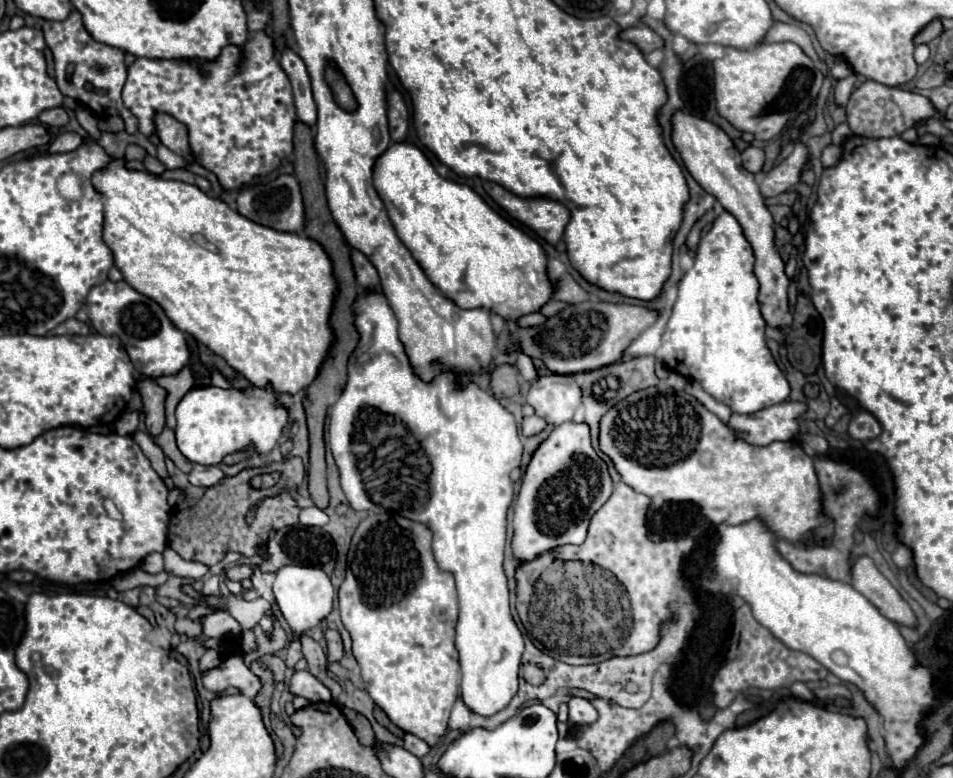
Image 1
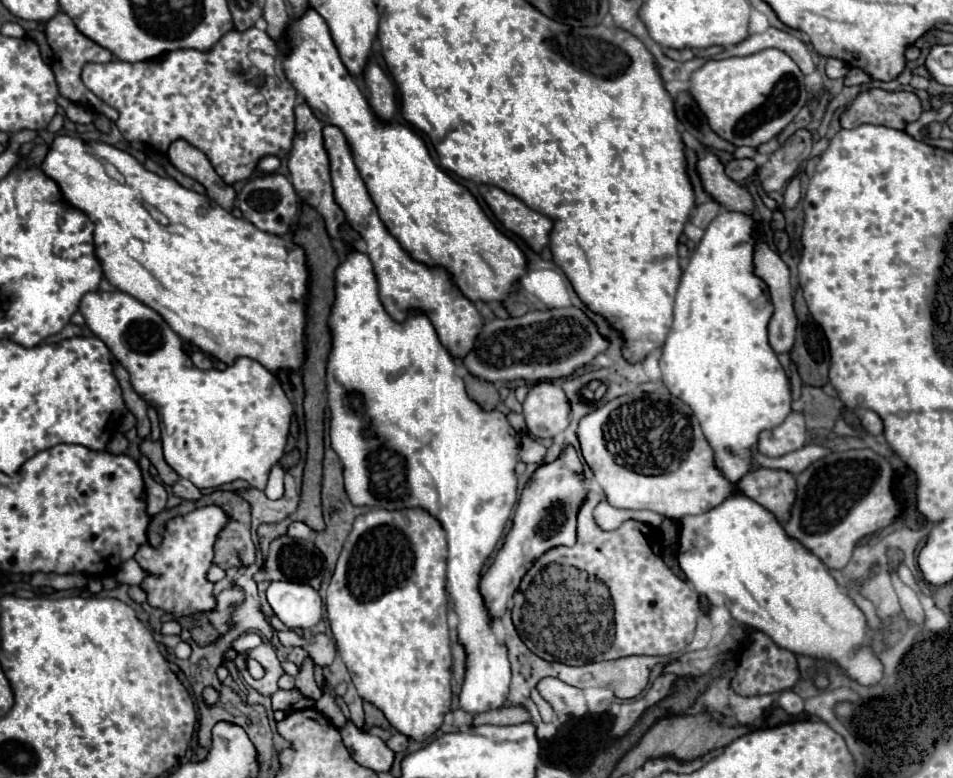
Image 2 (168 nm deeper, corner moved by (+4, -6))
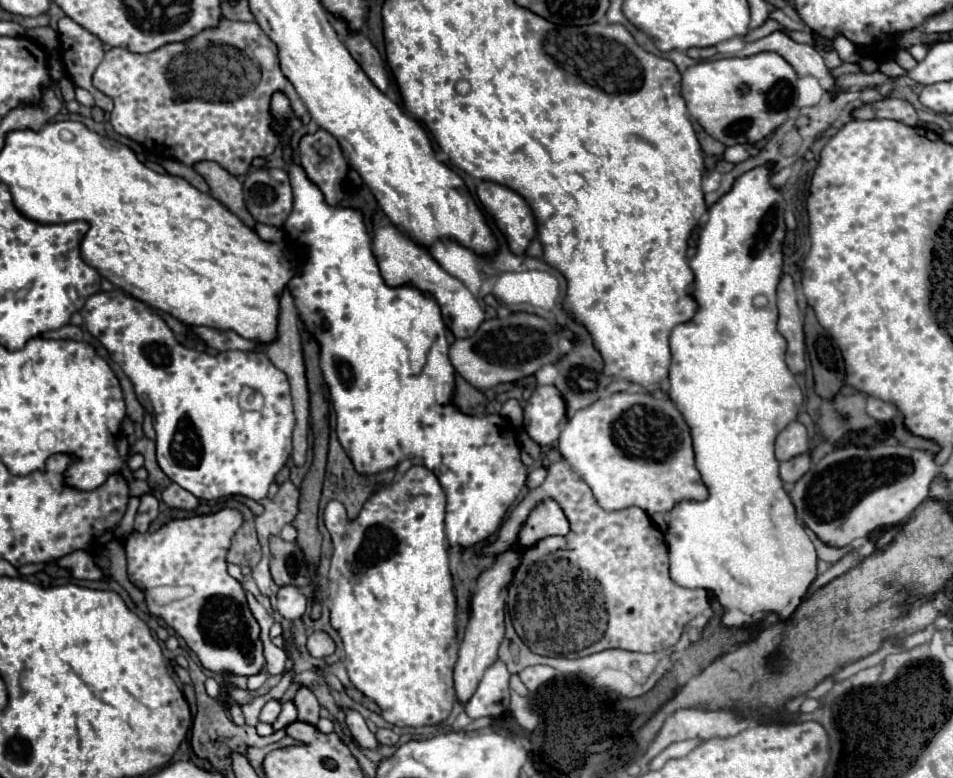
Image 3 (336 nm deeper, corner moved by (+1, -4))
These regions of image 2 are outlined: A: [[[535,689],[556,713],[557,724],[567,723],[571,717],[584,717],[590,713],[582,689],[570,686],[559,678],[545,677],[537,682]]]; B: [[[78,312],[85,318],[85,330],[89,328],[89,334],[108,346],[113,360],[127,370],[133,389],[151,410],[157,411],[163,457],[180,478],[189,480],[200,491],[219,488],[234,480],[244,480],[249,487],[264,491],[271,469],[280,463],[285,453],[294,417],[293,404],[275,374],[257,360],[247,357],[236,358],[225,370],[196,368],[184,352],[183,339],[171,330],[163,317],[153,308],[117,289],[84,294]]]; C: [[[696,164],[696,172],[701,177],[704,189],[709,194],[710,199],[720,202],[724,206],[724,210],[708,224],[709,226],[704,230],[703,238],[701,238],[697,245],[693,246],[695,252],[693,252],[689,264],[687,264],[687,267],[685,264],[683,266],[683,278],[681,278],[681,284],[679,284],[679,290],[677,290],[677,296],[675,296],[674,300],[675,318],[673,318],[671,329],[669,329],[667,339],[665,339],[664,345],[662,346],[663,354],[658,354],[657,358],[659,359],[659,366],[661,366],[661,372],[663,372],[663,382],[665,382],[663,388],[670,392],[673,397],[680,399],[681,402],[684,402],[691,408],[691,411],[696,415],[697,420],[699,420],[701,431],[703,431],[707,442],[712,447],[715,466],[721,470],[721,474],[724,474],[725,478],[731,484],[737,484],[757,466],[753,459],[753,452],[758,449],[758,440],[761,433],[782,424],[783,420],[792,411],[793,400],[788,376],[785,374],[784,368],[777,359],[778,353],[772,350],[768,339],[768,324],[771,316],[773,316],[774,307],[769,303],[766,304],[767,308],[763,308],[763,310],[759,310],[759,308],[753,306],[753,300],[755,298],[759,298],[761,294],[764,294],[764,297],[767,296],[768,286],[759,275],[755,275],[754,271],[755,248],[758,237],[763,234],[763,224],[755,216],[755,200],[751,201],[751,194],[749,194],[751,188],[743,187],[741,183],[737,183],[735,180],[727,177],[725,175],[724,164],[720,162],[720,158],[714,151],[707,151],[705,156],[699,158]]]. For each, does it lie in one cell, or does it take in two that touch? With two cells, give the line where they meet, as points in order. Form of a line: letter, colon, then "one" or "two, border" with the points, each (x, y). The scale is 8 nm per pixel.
A: one
B: one
C: two, border (724, 210), (738, 210), (754, 215)

